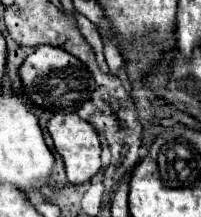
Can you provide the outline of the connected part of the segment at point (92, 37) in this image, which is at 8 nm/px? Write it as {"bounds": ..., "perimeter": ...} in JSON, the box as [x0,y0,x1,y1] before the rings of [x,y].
{"bounds":[77,16,109,73],"perimeter":[[[85,16],[78,17],[77,19],[78,27],[83,37],[91,45],[95,52],[96,60],[100,69],[104,73],[108,73],[109,67],[106,63],[105,56],[103,54],[104,45],[96,26],[92,24]]]}

